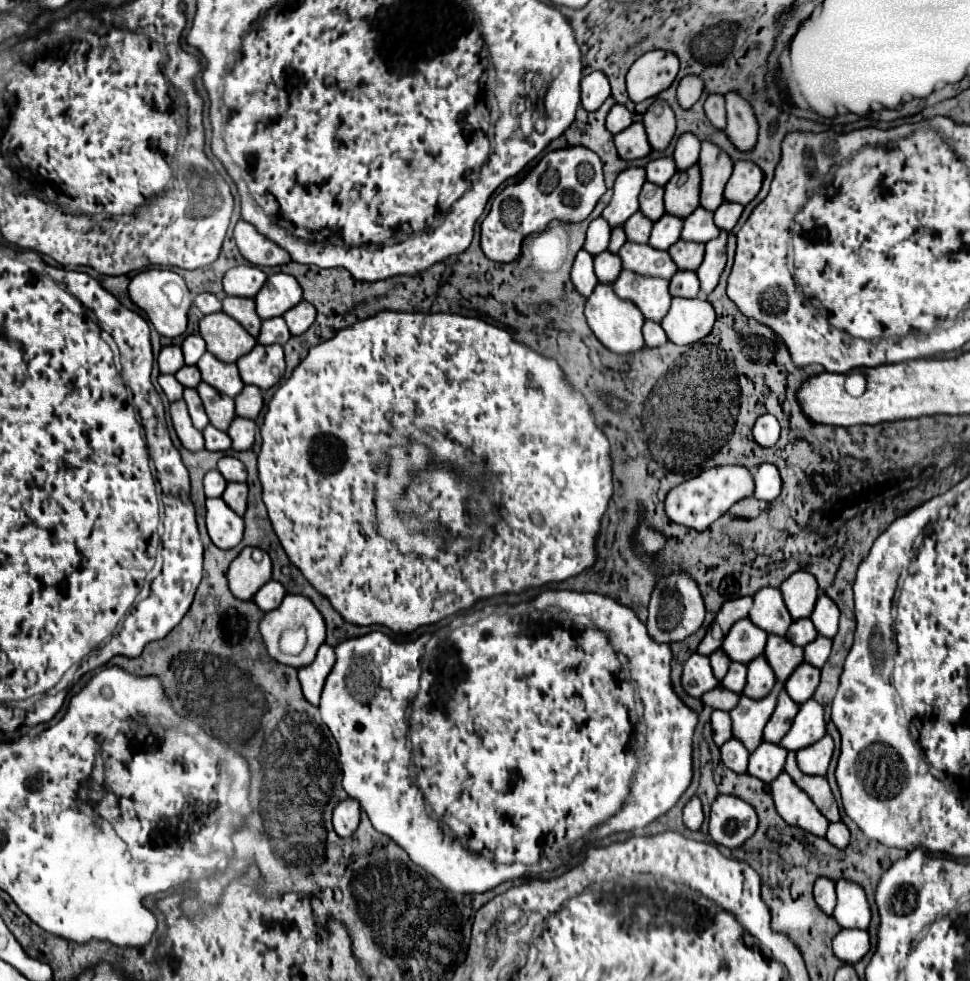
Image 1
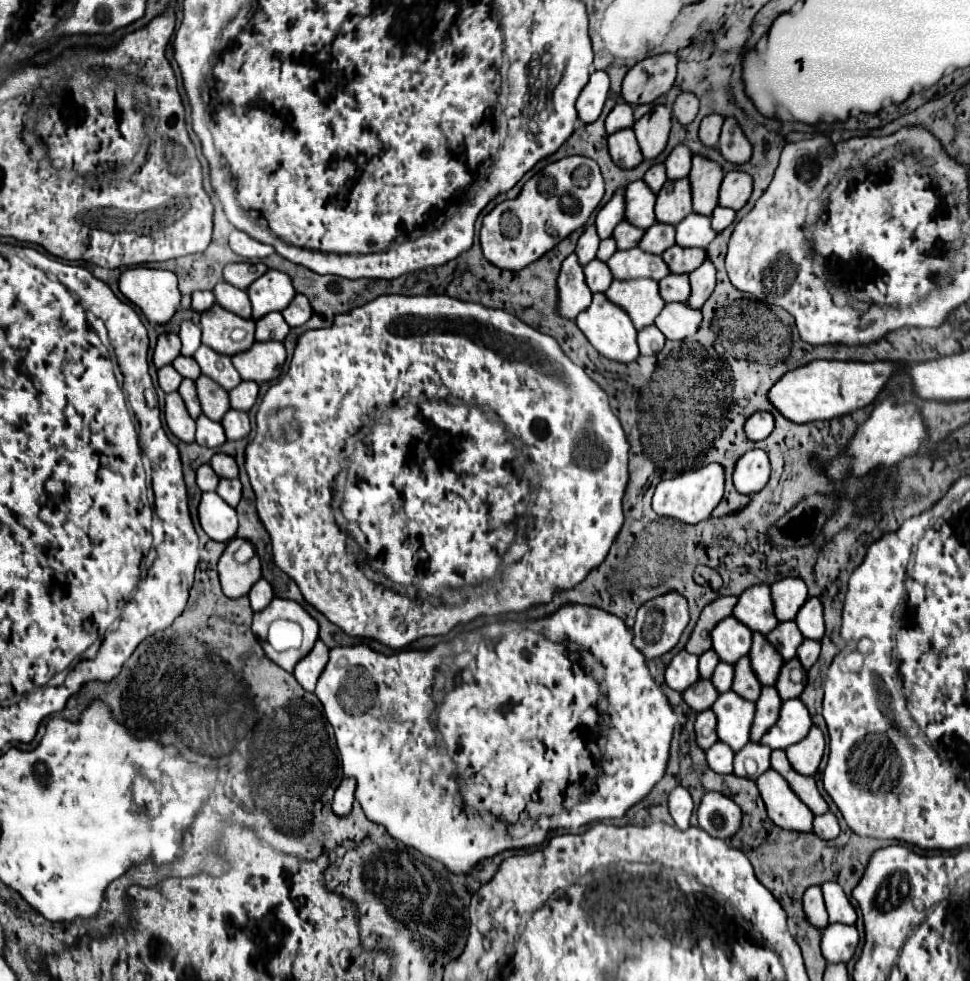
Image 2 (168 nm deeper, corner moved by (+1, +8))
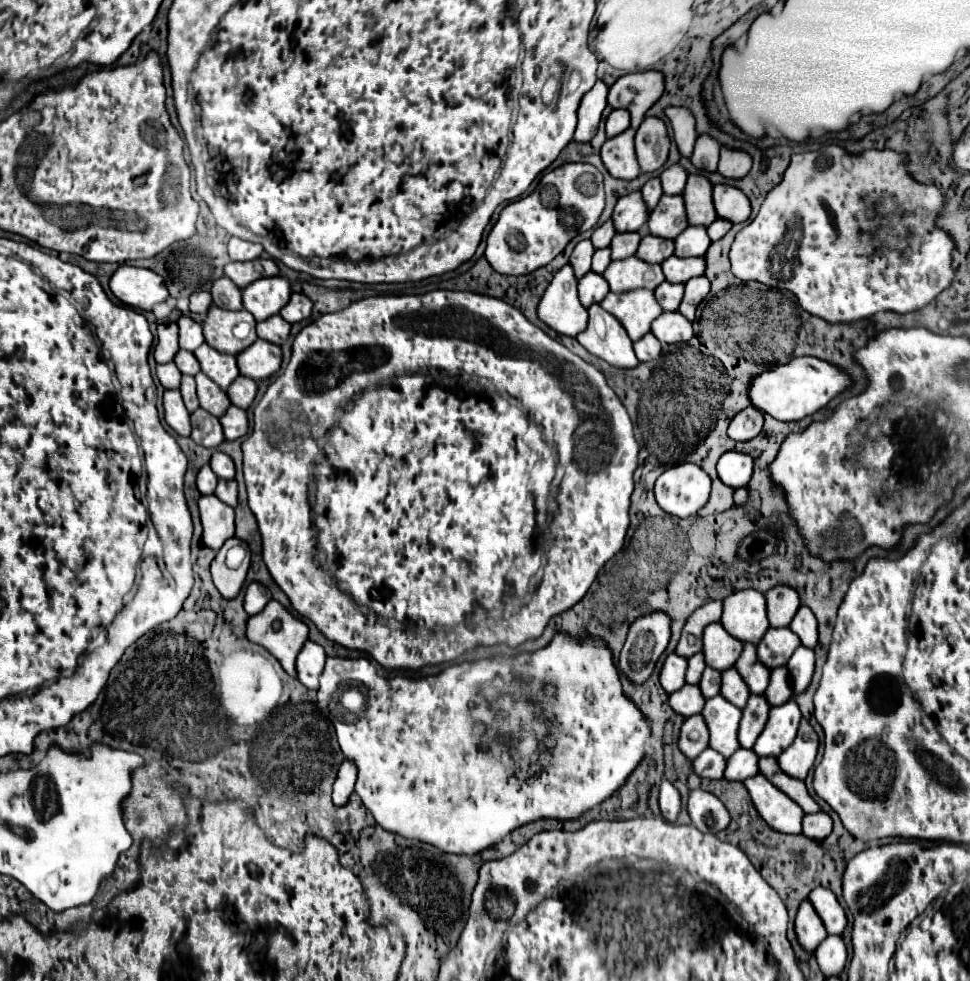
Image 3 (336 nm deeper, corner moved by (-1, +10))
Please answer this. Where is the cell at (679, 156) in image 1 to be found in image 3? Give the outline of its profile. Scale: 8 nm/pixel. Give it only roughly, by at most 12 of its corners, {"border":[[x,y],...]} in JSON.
{"border":[[679,164],[661,172],[661,188],[667,196],[681,194],[687,172]]}

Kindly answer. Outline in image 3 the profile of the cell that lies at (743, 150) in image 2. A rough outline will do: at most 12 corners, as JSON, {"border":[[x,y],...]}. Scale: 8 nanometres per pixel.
{"border":[[721,148],[719,174],[739,180],[751,170],[747,152]]}

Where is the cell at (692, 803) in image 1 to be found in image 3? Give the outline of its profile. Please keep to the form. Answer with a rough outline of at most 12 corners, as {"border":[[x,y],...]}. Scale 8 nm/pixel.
{"border":[[663,780],[659,808],[667,822],[677,820],[681,798],[675,786]]}

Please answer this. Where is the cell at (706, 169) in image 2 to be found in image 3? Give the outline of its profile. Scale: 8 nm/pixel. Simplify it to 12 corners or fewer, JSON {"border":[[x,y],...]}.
{"border":[[689,176],[683,190],[687,222],[709,226],[717,214],[711,182]]}

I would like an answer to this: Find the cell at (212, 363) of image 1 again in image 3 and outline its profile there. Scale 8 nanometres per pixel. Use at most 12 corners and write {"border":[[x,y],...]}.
{"border":[[209,344],[193,354],[221,390],[239,376],[235,356]]}

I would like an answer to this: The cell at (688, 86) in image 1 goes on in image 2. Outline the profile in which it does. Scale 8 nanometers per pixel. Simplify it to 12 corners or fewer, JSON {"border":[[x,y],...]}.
{"border":[[681,92],[673,102],[673,116],[681,124],[699,112],[697,96]]}

